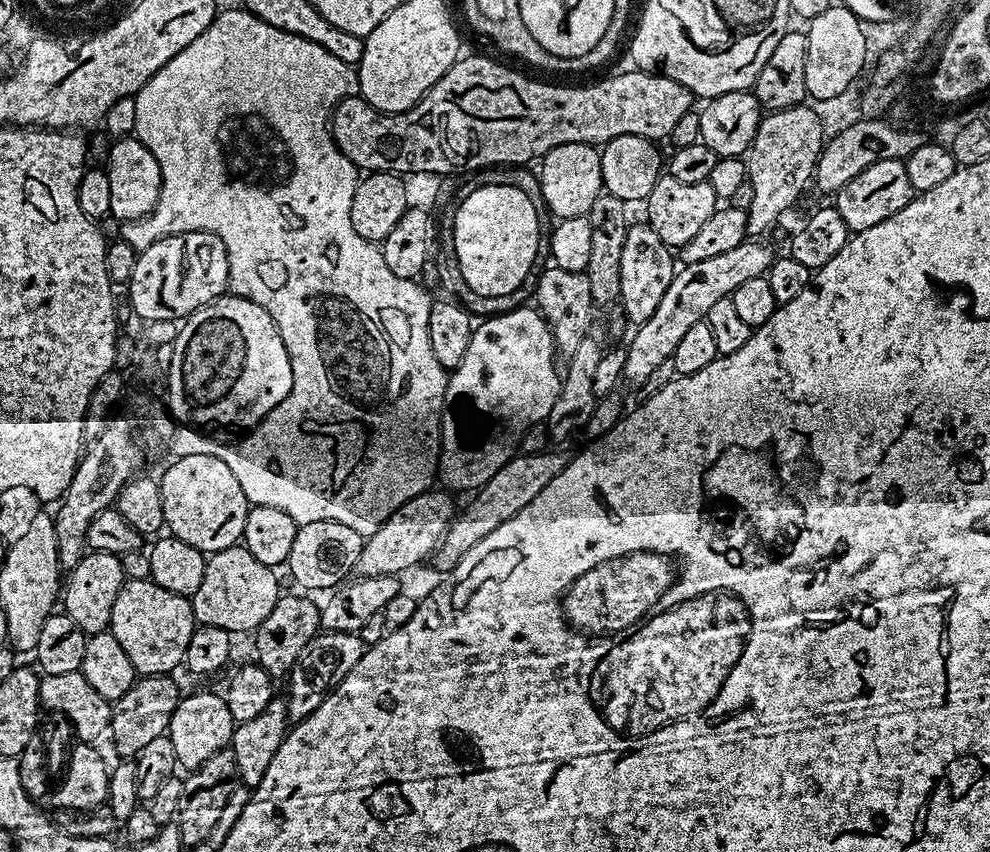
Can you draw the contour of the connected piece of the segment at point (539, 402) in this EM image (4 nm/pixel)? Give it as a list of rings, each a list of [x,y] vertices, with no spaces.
[[[516,306],[511,312],[489,315],[485,324],[477,323],[470,347],[466,349],[466,358],[462,358],[458,367],[451,369],[440,421],[438,476],[444,479],[443,487],[453,493],[471,493],[483,488],[494,474],[498,474],[498,470],[502,470],[505,462],[517,455],[529,428],[547,421],[550,410],[554,410],[562,383],[558,368],[556,372],[556,343],[548,329],[548,321],[535,307],[524,307],[528,306]]]

